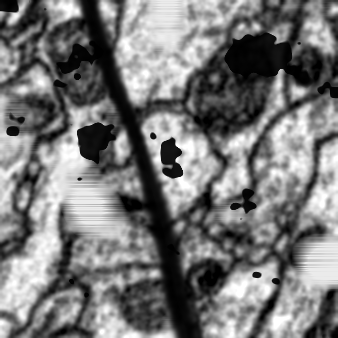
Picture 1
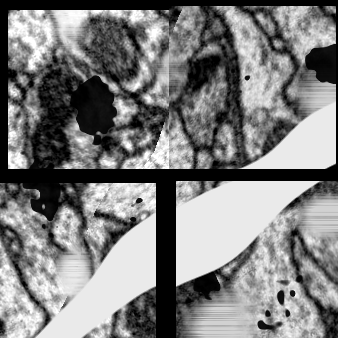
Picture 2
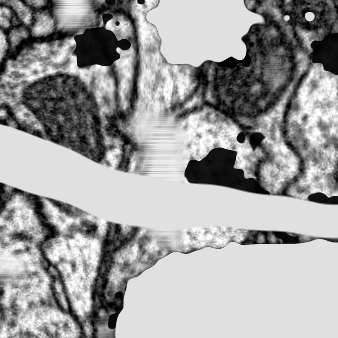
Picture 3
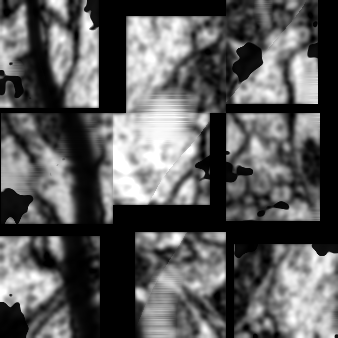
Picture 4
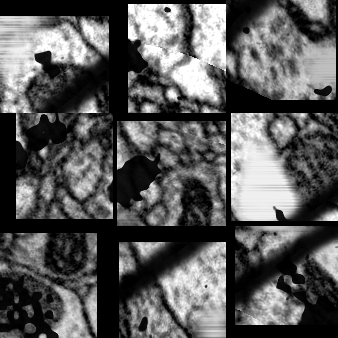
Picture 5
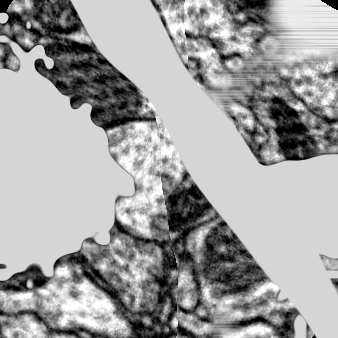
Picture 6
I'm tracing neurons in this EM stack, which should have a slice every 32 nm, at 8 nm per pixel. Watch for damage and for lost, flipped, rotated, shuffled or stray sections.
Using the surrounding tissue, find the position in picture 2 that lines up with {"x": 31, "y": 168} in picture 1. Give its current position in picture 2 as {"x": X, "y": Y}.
{"x": 278, "y": 41}

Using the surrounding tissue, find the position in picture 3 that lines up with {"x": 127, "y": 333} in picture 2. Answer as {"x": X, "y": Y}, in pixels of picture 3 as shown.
{"x": 297, "y": 57}

